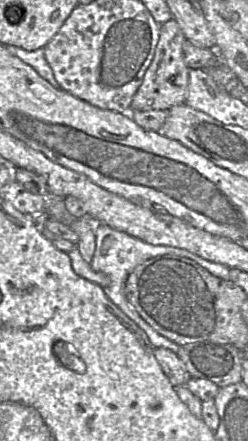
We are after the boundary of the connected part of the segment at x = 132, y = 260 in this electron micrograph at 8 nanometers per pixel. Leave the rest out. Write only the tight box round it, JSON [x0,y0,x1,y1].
[90,223,231,354]

